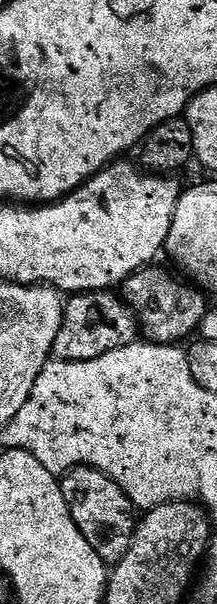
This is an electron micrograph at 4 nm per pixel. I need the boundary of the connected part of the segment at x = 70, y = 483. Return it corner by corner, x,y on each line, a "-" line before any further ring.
75,467
60,479
62,497
70,511
74,525
90,541
90,549
102,557
105,565
115,565
130,549
132,536
138,522
137,508
126,497
124,491
106,473
93,467

